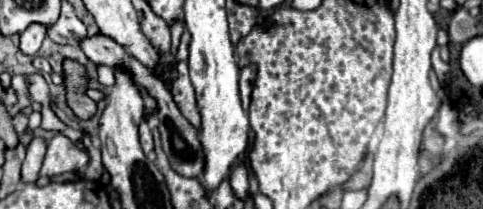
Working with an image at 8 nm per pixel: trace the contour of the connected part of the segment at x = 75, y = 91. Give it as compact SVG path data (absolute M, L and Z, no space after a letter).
M74 59L62 61L62 77L66 87L66 105L78 119L90 119L96 113L96 101L86 95L88 75L84 65Z

